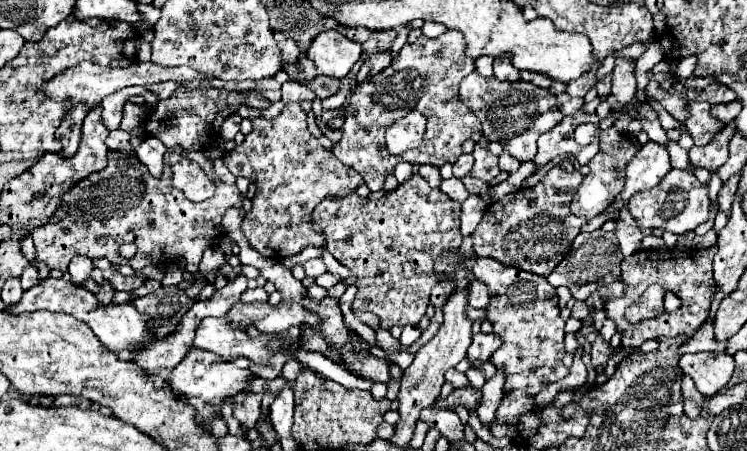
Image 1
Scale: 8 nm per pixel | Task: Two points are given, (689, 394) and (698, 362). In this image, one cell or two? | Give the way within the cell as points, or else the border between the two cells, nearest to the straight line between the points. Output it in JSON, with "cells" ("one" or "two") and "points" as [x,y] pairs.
{"cells":"two","points":[[684,374],[688,375],[691,379],[693,379],[693,381],[695,382],[696,390],[699,391],[701,395],[704,395],[706,398]]}

